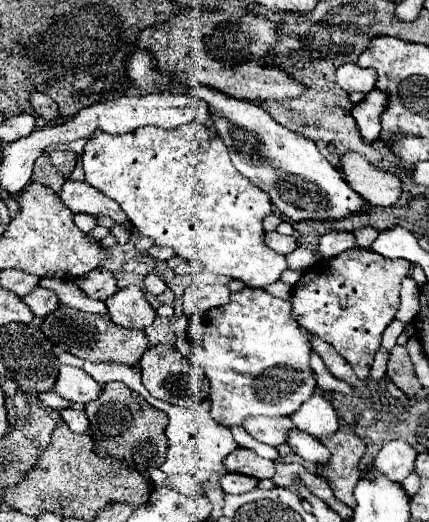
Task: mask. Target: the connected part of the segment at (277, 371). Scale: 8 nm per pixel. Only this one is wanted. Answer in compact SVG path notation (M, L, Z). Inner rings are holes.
M244 287L242 291L238 293L232 293L230 297L230 303L222 305L222 307L214 307L212 311L206 311L206 313L200 313L200 315L194 315L190 319L190 335L188 335L188 343L192 347L192 355L190 355L190 363L200 367L208 381L210 381L210 401L212 401L212 409L210 409L210 415L230 427L230 425L242 425L242 421L248 417L248 415L268 415L268 417L286 417L290 413L296 411L296 401L302 403L304 399L308 399L312 395L312 369L310 369L310 363L306 361L300 361L296 363L296 357L310 357L310 343L302 331L302 327L294 321L292 317L292 305L288 301L282 301L282 299L276 299L272 295L268 295L264 289L262 291L252 291L248 287Z

